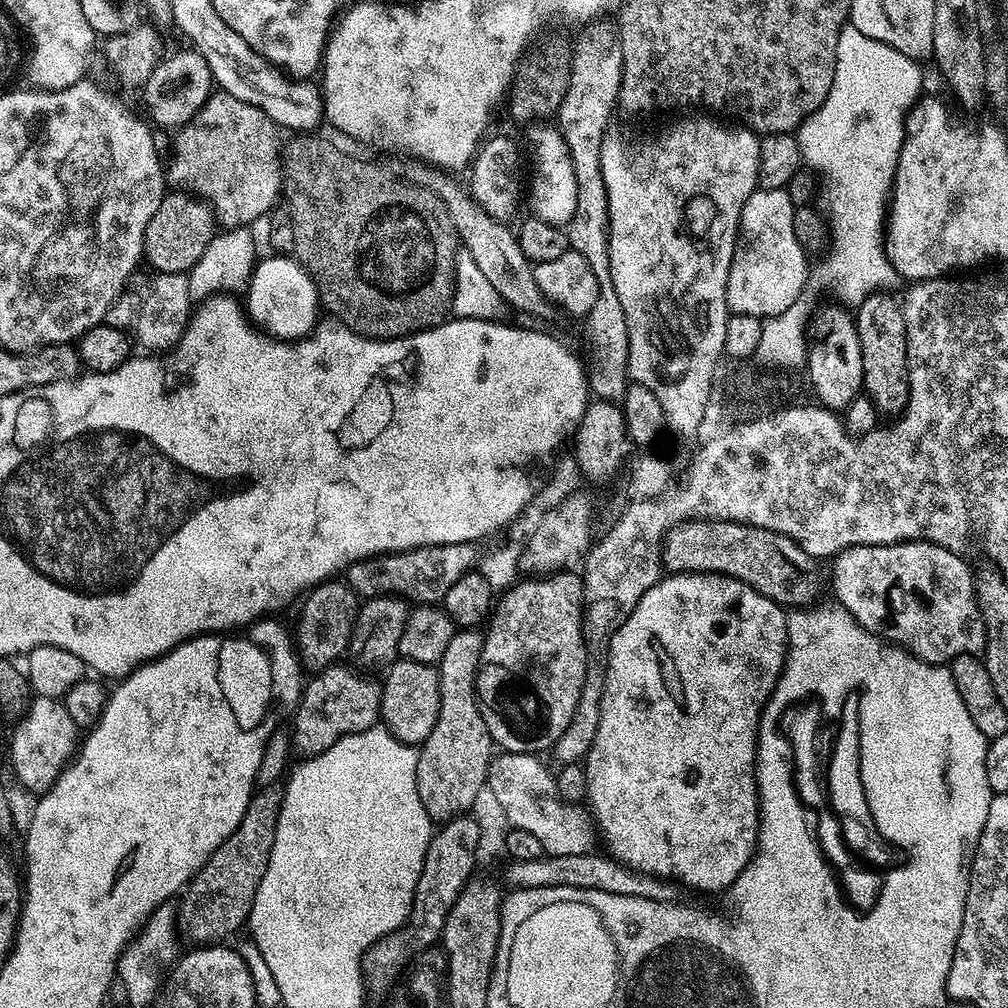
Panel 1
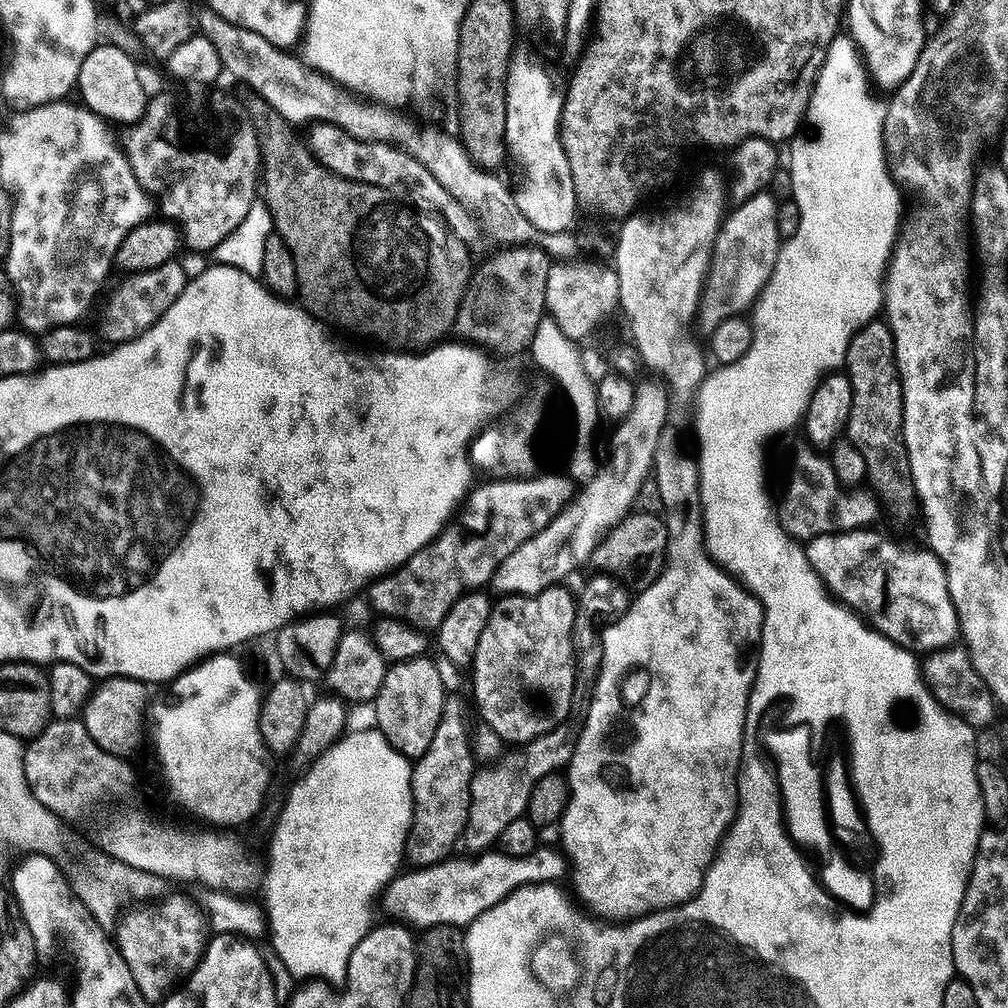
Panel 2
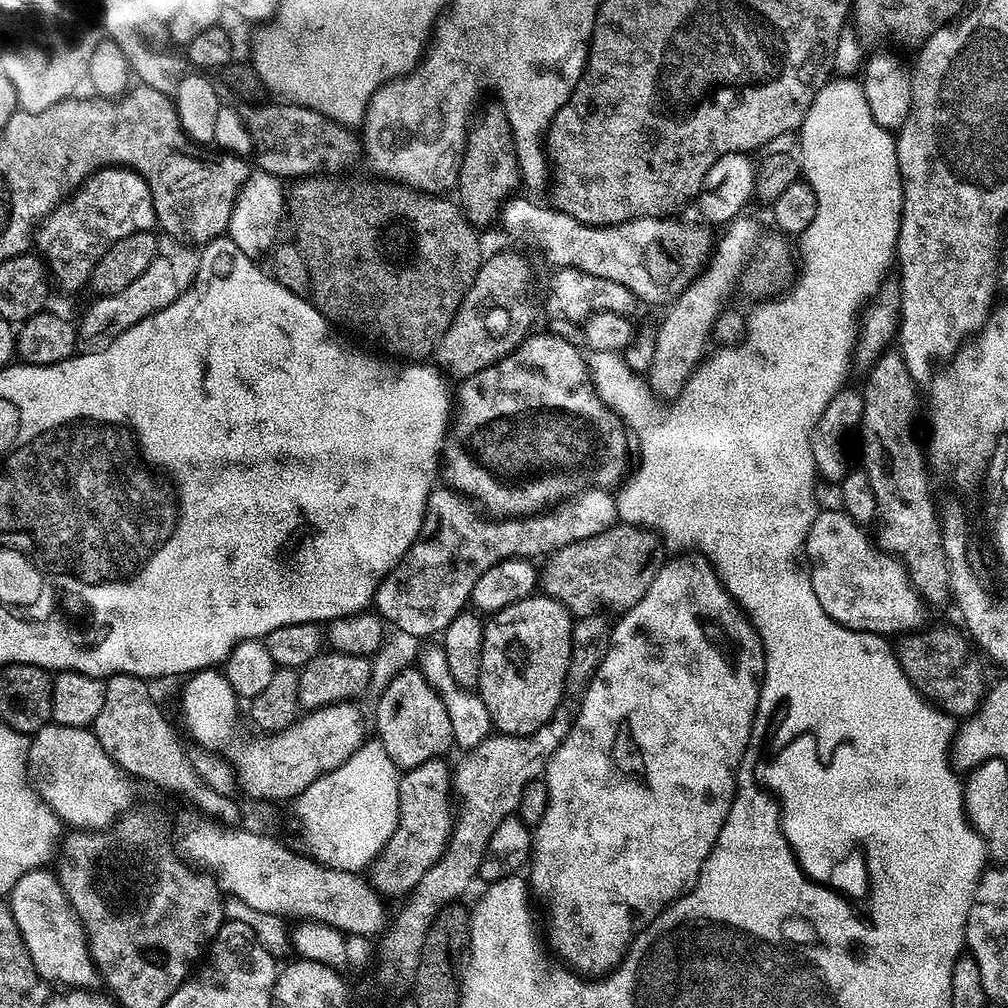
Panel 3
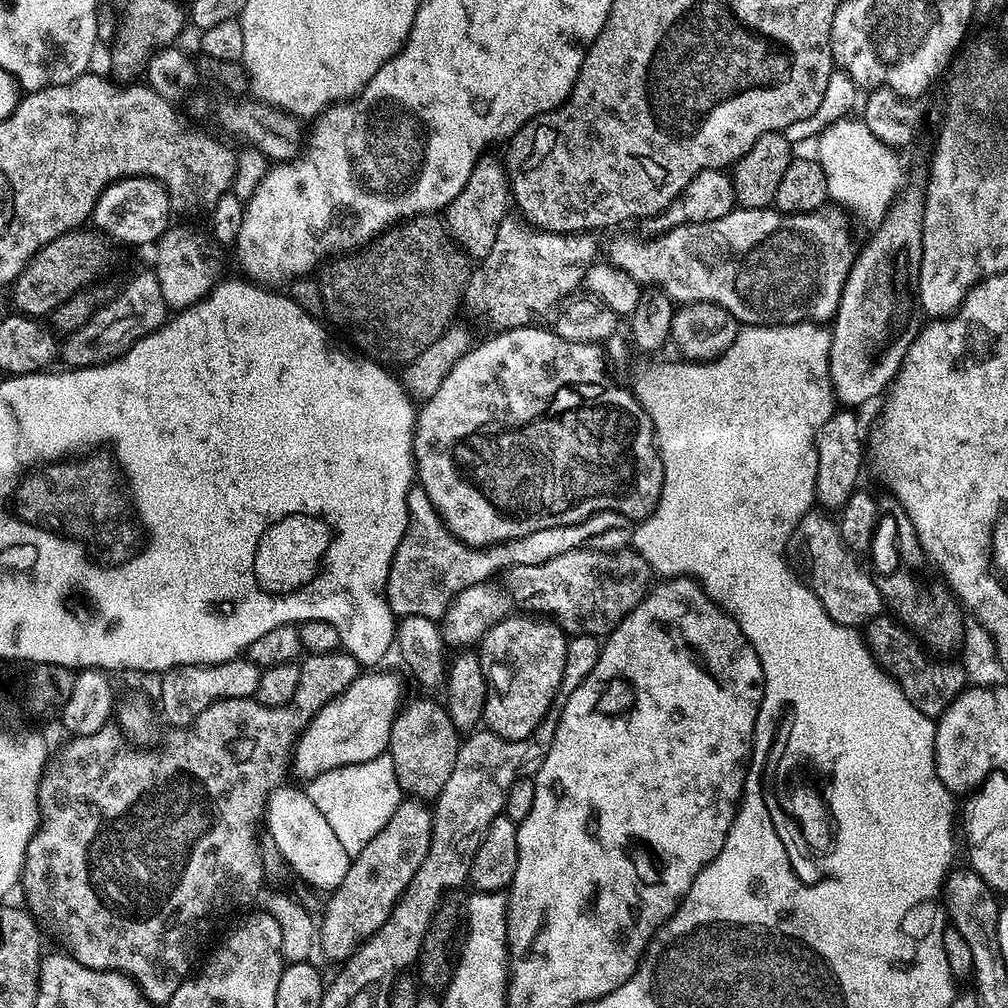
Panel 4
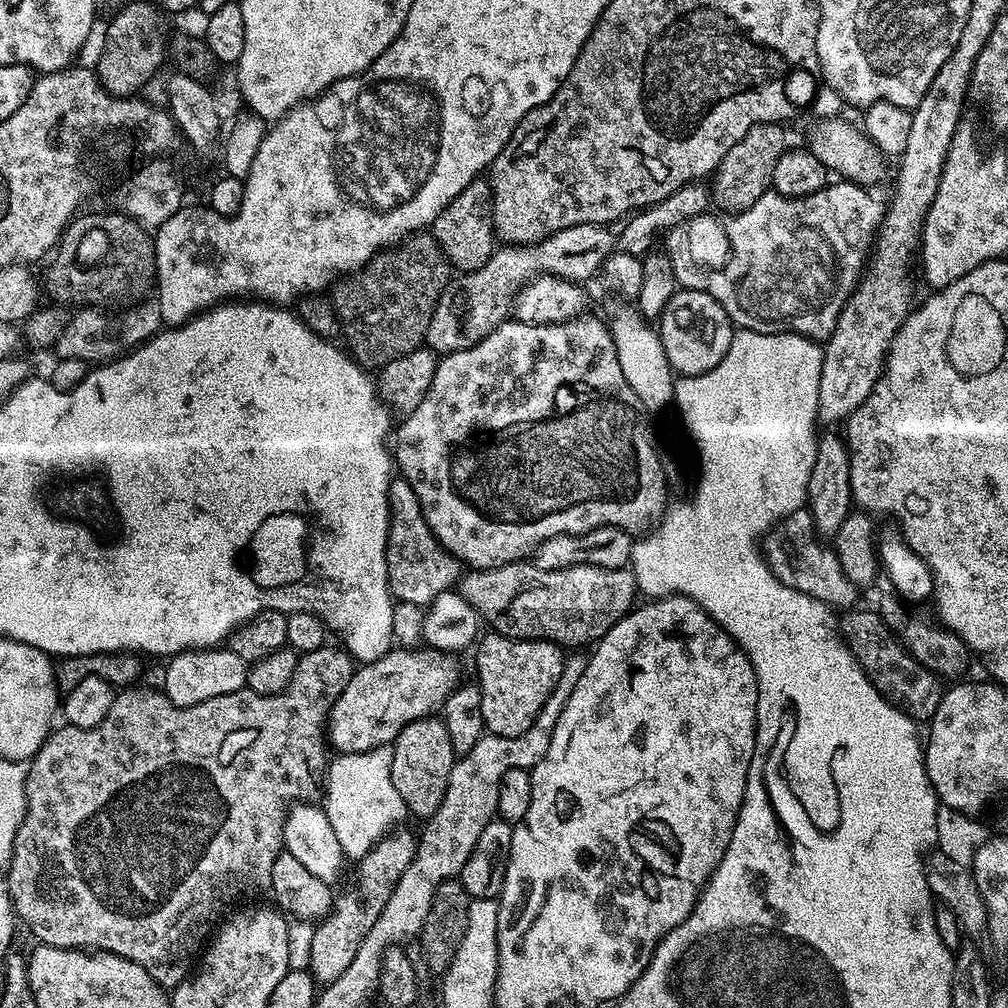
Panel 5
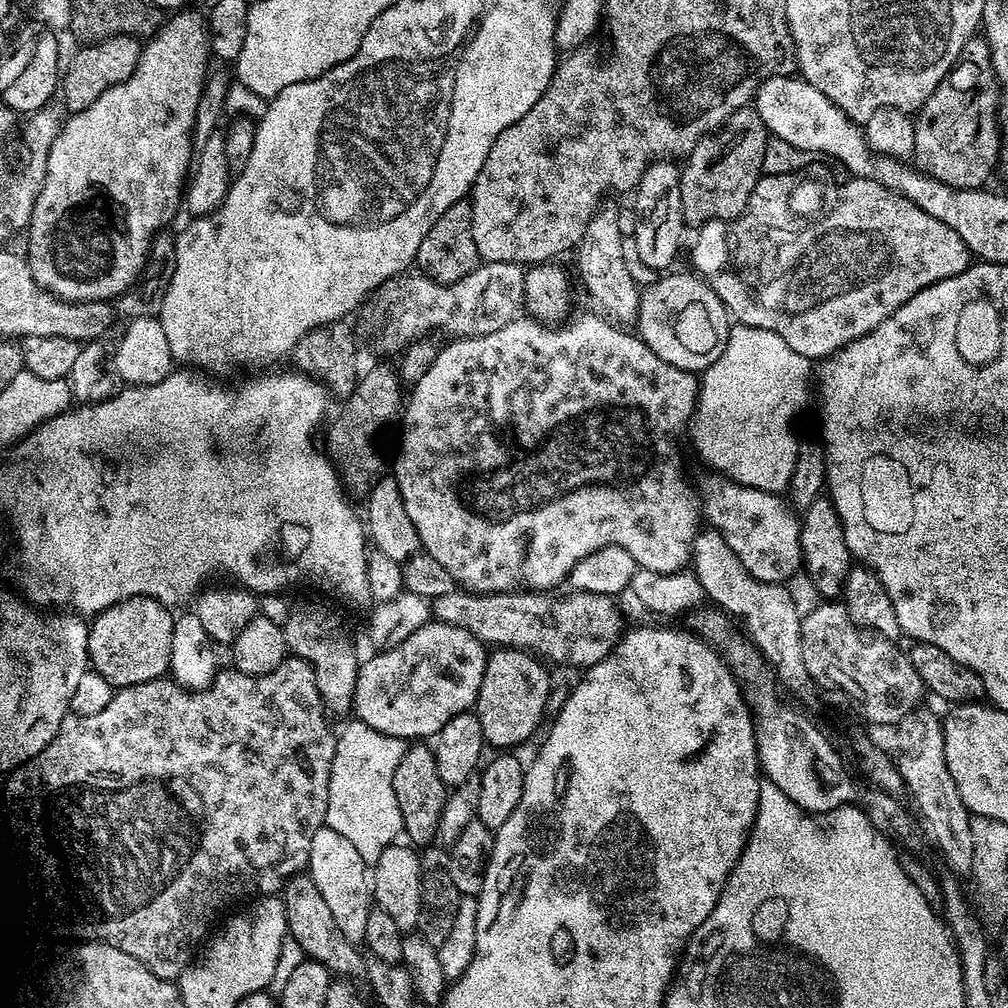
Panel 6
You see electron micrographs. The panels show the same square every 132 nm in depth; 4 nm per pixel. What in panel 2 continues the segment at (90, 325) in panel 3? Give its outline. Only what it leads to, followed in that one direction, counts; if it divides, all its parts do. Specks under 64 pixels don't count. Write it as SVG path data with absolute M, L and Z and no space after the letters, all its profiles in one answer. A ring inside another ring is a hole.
M180 262L154 266L154 270L134 272L123 277L125 280L112 292L108 305L104 308L104 321L100 324L99 335L109 341L109 345L125 344L127 340L133 340L142 335L150 326L154 326L174 306L178 294L187 286L190 279L189 273L184 273Z

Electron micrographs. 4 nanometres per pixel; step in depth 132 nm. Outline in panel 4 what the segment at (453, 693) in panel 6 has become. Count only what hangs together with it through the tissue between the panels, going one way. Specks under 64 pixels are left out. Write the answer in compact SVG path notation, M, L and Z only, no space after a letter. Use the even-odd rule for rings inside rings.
M378 670L365 671L338 699L322 706L322 710L318 710L316 717L304 727L290 755L290 768L291 771L296 771L298 779L311 782L335 768L370 762L370 758L378 758L387 753L392 720L401 707L402 699L400 700L399 686L390 677L382 676L376 671Z

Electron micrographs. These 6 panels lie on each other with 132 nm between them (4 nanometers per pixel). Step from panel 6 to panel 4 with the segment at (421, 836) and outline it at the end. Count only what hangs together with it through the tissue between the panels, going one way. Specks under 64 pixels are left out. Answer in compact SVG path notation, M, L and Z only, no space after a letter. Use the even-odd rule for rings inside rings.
M412 700L407 704L408 701L392 720L386 755L394 762L394 774L400 783L401 793L432 802L450 779L454 770L454 758L458 758L462 736L449 718L447 707L443 703Z

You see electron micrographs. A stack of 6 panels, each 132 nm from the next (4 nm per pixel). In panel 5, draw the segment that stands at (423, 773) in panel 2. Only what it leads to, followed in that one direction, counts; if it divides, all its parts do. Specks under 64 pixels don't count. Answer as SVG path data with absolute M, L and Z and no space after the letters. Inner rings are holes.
M395 831L371 848L358 862L360 868L356 872L356 890L335 901L327 919L323 919L316 927L316 933L310 945L310 975L317 985L327 986L335 982L344 973L346 966L354 962L354 954L358 954L358 946L362 946L362 938L370 934L370 926L382 914L386 902L390 902L390 894L394 894L394 886L398 886L398 878L406 874L406 866L416 853L415 835L408 832Z

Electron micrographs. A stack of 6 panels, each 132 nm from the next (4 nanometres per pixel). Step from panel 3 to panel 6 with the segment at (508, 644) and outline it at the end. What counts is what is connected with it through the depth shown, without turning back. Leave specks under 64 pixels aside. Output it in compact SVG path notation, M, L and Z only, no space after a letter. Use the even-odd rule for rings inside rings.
M497 647L489 655L488 666L484 681L480 687L480 694L476 699L474 711L482 722L482 734L489 745L496 750L512 750L515 744L524 744L536 732L540 719L544 716L544 707L548 704L548 695L552 692L552 676L547 672L545 661L537 658L533 653L519 648Z

